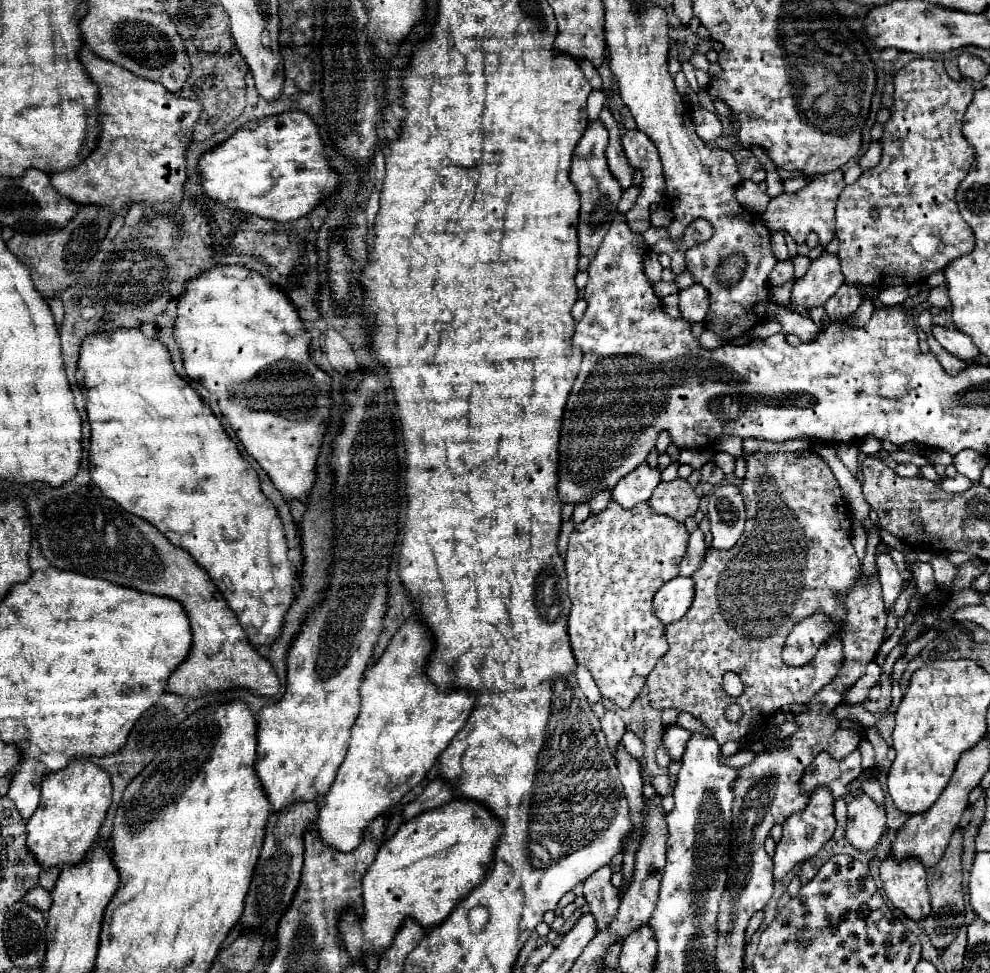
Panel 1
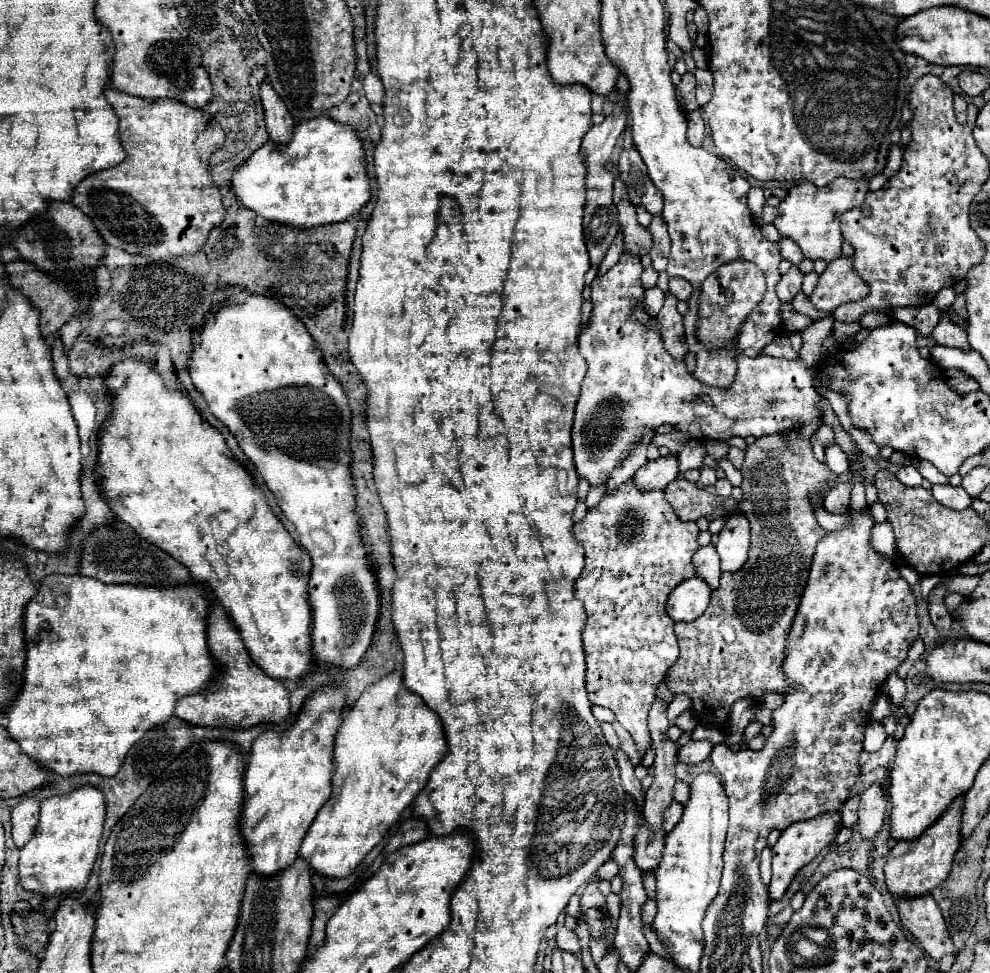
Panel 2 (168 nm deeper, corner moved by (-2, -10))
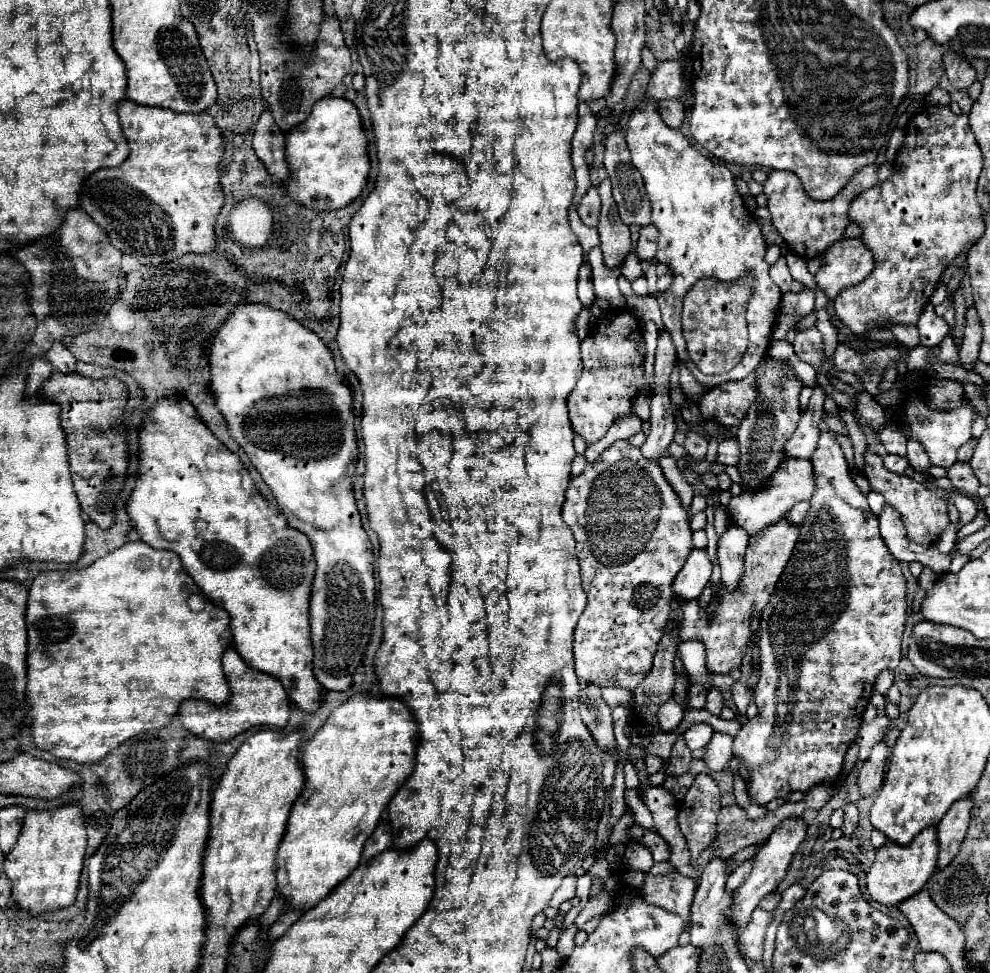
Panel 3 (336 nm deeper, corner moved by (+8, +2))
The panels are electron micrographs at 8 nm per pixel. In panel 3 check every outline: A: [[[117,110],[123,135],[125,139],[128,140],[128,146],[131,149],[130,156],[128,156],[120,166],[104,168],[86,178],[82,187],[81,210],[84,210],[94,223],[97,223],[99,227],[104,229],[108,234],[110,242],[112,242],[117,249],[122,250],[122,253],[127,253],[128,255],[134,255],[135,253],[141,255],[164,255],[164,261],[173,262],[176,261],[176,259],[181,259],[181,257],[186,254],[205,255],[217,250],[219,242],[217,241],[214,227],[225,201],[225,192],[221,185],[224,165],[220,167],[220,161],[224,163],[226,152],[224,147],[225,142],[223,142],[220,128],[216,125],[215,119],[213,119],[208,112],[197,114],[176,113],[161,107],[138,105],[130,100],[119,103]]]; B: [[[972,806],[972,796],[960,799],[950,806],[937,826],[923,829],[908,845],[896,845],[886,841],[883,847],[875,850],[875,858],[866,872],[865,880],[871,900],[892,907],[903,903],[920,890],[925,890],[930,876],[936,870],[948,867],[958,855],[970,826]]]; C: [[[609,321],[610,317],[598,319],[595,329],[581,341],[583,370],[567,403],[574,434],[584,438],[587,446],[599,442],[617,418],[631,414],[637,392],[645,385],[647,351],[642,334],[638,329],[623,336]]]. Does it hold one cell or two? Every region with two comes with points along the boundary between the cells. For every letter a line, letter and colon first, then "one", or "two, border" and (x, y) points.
A: one
B: two, border (935, 827), (937, 848), (937, 869)
C: one

